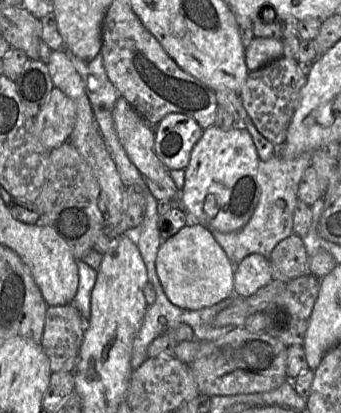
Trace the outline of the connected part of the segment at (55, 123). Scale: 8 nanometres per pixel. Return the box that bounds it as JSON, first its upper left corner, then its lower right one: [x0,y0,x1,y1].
[34,87,76,151]

